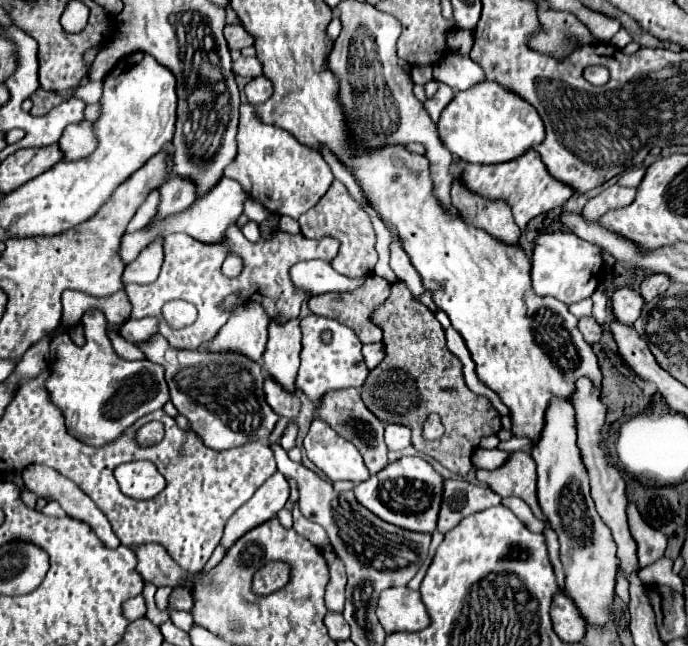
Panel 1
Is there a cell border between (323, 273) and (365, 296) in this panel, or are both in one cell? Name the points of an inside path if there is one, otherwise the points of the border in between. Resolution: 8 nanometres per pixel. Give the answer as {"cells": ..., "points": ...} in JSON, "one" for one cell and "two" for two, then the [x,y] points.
{"cells":"two","points":[[309,297],[326,294],[327,292],[353,291],[355,288],[360,288],[363,285],[366,277]]}

